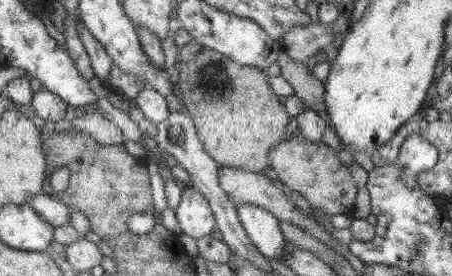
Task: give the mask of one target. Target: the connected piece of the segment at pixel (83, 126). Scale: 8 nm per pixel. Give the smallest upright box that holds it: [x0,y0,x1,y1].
[72,113,124,145]

